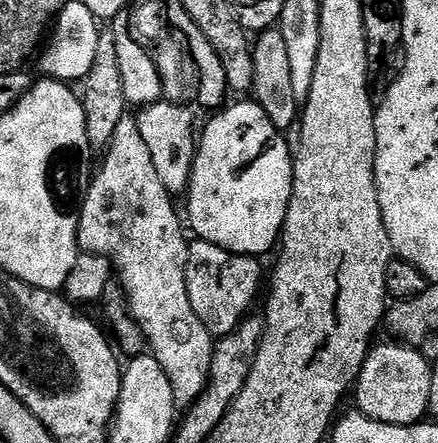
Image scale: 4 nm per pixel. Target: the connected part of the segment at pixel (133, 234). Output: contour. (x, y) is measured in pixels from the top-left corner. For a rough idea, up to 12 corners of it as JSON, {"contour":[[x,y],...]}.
{"contour":[[126,113],[85,192],[78,248],[107,257],[176,406],[215,336],[187,297],[190,240]]}

